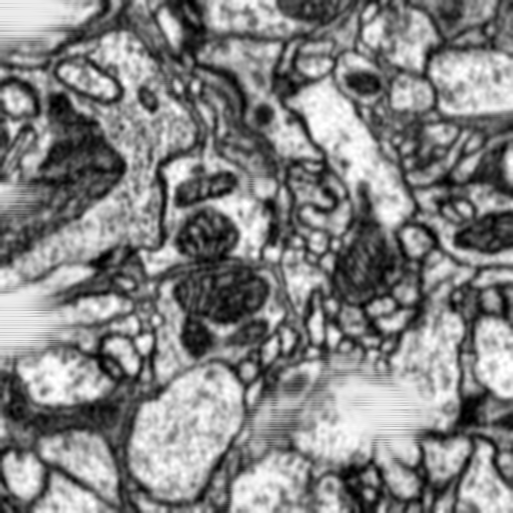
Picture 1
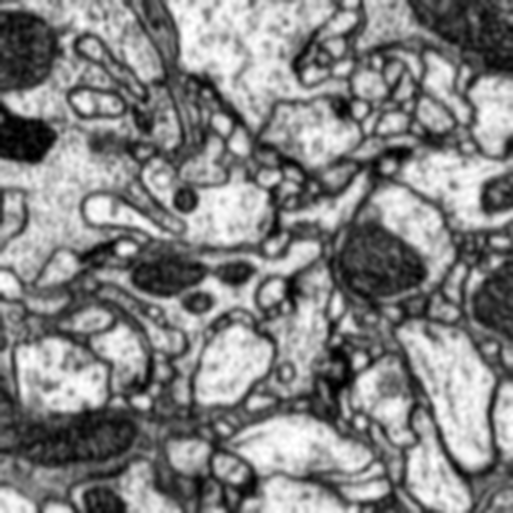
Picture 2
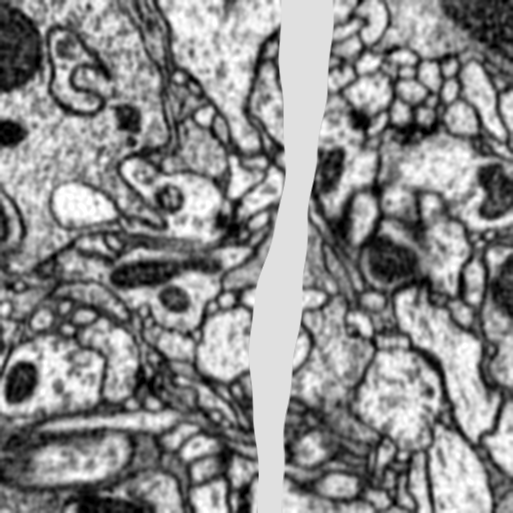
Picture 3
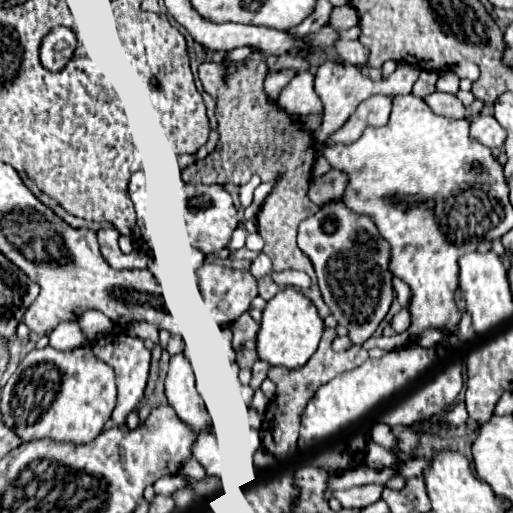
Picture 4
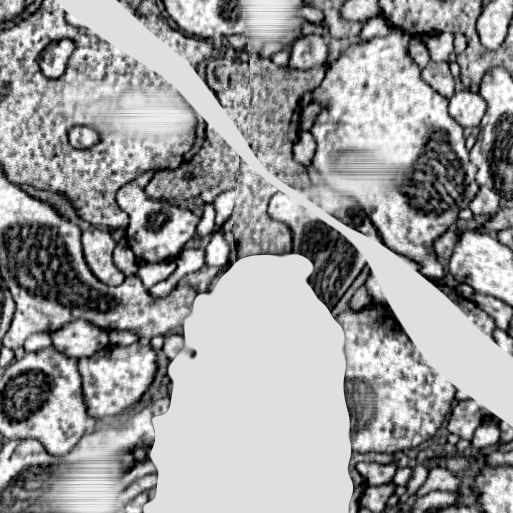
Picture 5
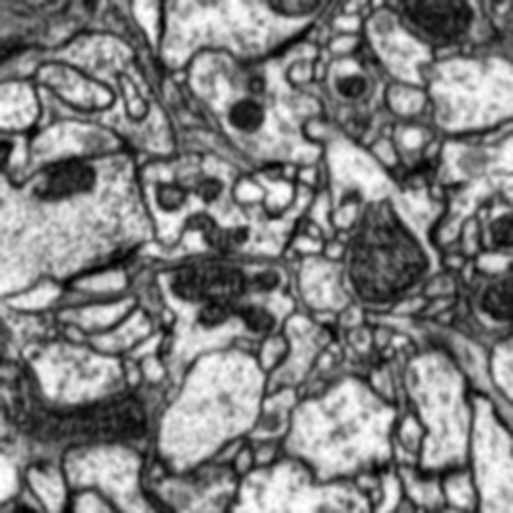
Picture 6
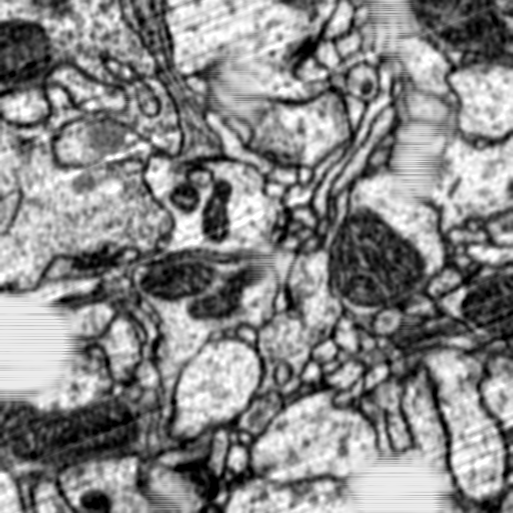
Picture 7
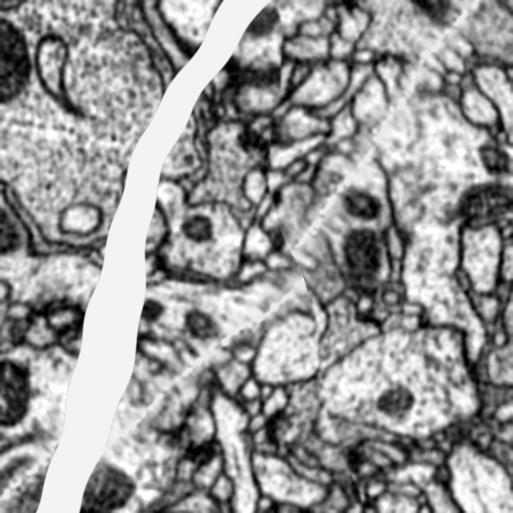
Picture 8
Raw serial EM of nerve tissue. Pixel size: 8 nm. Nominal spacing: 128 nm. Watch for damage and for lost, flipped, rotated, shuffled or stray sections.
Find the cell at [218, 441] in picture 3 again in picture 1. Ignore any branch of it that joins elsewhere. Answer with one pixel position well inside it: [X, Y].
[337, 429]

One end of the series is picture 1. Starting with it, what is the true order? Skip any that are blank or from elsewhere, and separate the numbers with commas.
1, 6, 7, 2, 3, 8, 4, 5

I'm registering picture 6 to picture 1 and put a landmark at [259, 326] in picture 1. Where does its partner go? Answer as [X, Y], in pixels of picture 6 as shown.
[272, 324]

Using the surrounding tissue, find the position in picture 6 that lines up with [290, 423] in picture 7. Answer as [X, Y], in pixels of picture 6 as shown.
[303, 421]

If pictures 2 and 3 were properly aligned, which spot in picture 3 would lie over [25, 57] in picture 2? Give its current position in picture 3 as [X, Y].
[9, 57]

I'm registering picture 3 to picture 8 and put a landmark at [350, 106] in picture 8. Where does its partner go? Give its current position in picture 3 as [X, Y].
[356, 107]

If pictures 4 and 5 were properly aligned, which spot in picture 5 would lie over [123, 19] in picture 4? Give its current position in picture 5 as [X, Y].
[94, 45]

